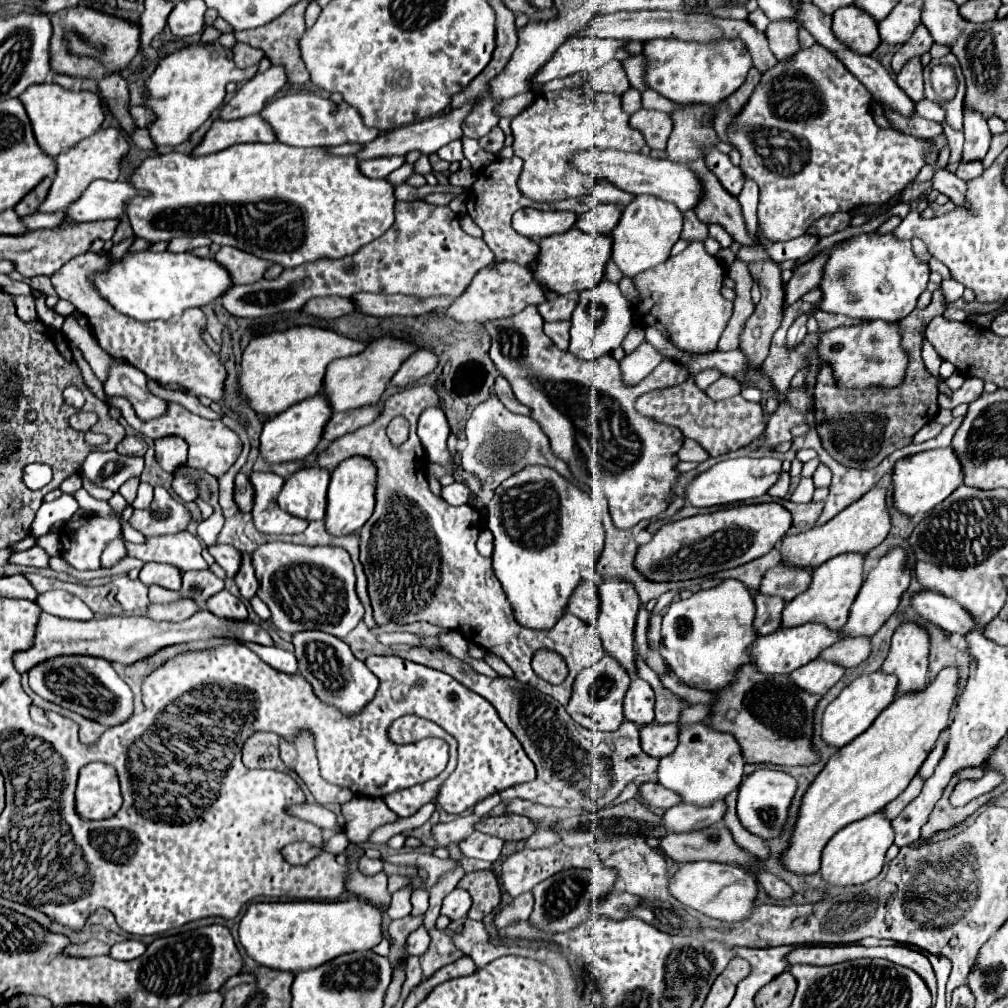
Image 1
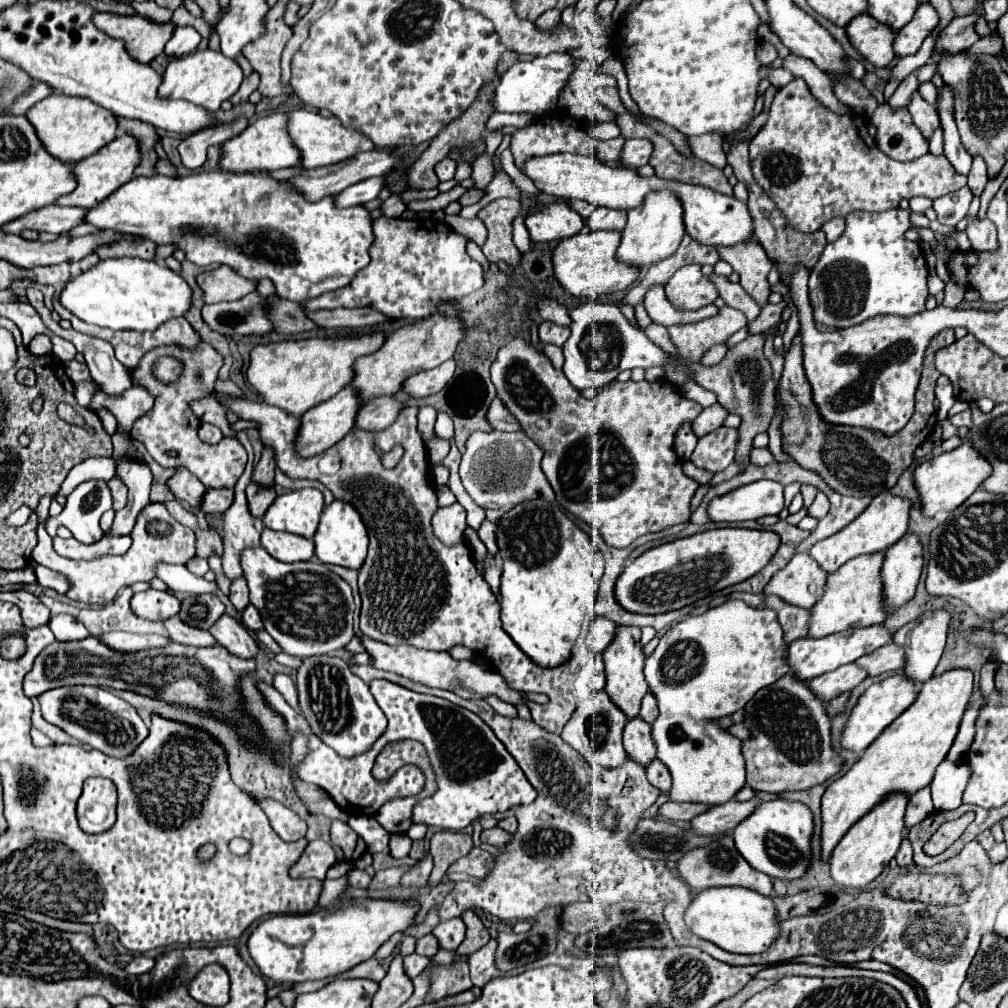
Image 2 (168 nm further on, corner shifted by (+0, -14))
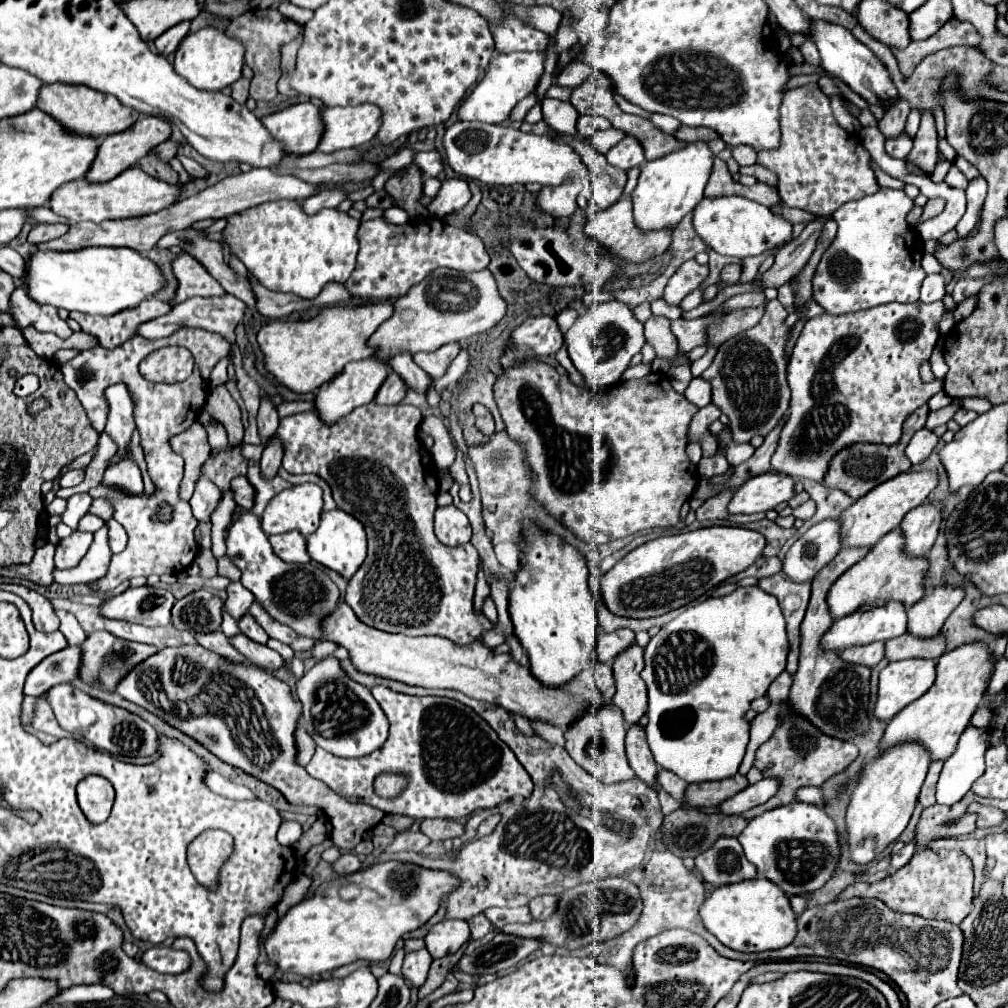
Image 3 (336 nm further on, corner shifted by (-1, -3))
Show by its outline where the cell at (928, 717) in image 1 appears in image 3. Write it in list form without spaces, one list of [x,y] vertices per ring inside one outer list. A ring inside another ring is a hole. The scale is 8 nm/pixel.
[[[984,641],[966,643],[944,653],[936,665],[938,675],[934,687],[928,689],[926,695],[904,707],[904,711],[900,711],[888,723],[886,733],[880,741],[880,751],[904,741],[916,741],[932,753],[932,759],[948,759],[948,755],[956,751],[956,743],[962,731],[966,729],[970,717],[984,699],[990,675],[994,671],[994,663],[996,659]]]

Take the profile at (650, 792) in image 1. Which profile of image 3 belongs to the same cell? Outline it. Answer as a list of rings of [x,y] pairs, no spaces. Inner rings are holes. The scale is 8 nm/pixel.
[[[740,773],[724,781],[692,783],[688,785],[688,791],[686,791],[686,803],[690,807],[718,807],[720,803],[734,797],[746,787],[748,787],[748,779]]]

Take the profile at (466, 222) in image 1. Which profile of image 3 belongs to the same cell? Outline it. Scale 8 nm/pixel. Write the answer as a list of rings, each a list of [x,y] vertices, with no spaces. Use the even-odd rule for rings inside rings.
[[[436,269],[416,283],[408,295],[396,299],[394,307],[394,315],[368,341],[376,347],[376,357],[382,361],[388,361],[400,351],[408,351],[412,355],[416,351],[436,351],[446,343],[462,341],[492,329],[506,315],[506,303],[500,297],[496,281],[488,269],[470,273]]]

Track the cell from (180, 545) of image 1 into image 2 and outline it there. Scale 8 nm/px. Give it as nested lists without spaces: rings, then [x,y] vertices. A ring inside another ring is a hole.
[[[193,556],[193,558],[189,558],[185,566],[187,566],[187,570],[189,570],[191,574],[195,574],[195,576],[203,576],[203,574],[209,570],[209,564],[207,564],[207,560],[205,560],[205,558],[199,558],[199,556]]]

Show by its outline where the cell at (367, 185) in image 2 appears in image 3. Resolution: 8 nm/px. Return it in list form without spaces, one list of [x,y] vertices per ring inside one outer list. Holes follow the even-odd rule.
[[[322,189],[316,195],[304,199],[300,205],[304,207],[304,211],[308,211],[310,215],[314,215],[320,209],[334,209],[340,201],[346,199],[346,193],[342,189]]]

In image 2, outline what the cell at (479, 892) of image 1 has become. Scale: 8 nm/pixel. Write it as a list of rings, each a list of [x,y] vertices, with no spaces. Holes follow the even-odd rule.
[[[469,910],[467,914],[463,914],[463,922],[467,926],[467,936],[461,942],[461,946],[457,948],[457,954],[465,954],[467,956],[467,954],[479,950],[481,946],[485,946],[491,936],[489,936],[487,928],[483,926],[481,918],[475,914],[475,910]]]

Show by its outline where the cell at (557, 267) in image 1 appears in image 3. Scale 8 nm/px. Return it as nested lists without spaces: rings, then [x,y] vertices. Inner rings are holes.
[[[638,167],[630,169],[628,171],[628,183],[624,187],[624,195],[616,201],[616,205],[608,207],[604,211],[598,211],[596,217],[592,221],[588,221],[584,227],[584,233],[592,235],[600,245],[608,247],[610,253],[618,255],[620,259],[634,261],[634,263],[640,263],[640,261],[646,261],[654,255],[664,253],[672,243],[672,231],[648,231],[648,235],[644,235],[644,231],[638,231],[638,227],[634,223],[634,215],[632,215],[632,191],[636,187],[638,175],[640,175]]]

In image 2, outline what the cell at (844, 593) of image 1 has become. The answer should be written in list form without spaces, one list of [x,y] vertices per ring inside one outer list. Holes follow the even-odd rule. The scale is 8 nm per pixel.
[[[871,554],[855,558],[841,566],[837,572],[829,574],[823,598],[809,610],[809,636],[823,638],[835,632],[843,632],[855,626],[873,626],[881,624],[887,614],[883,610],[883,590],[881,590],[881,564],[883,554]]]

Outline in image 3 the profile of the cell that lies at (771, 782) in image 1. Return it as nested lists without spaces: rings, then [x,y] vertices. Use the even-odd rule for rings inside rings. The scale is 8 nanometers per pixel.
[[[790,803],[762,813],[748,821],[738,837],[746,859],[756,867],[758,877],[776,883],[786,895],[810,895],[824,887],[840,861],[840,839],[836,823],[822,807],[808,803]]]

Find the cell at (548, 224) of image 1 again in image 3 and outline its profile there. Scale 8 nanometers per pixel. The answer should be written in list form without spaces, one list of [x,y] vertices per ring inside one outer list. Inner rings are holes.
[[[570,179],[568,183],[556,187],[542,187],[538,195],[538,207],[554,217],[568,217],[576,211],[576,197],[580,193],[580,179]]]

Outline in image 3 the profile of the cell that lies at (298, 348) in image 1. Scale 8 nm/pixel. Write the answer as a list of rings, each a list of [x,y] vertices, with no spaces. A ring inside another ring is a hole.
[[[366,303],[366,305],[332,305],[308,321],[272,321],[258,333],[258,345],[264,351],[266,369],[294,393],[316,391],[322,383],[336,377],[346,363],[368,359],[376,353],[368,347],[370,335],[394,313],[394,305]]]

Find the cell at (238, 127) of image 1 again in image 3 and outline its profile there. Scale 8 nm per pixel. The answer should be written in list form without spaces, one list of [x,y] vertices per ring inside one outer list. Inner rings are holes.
[[[296,103],[284,111],[262,119],[274,139],[286,145],[288,153],[306,155],[316,151],[320,143],[320,107],[312,103]]]

